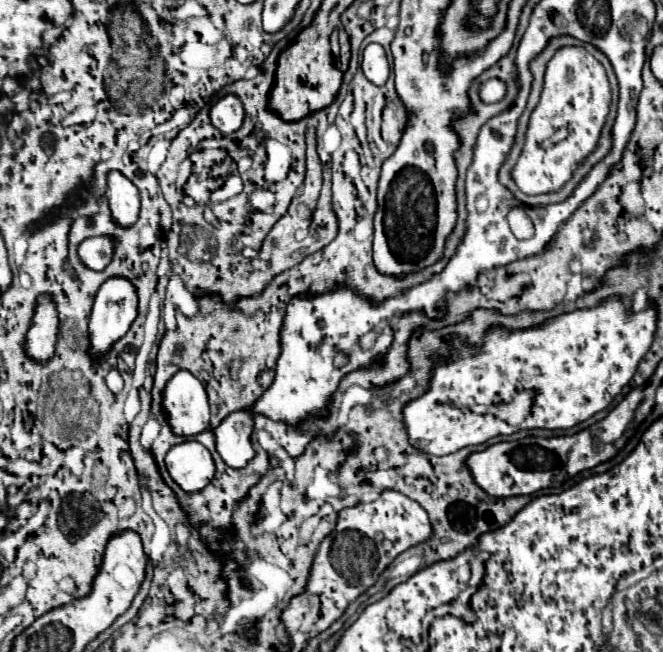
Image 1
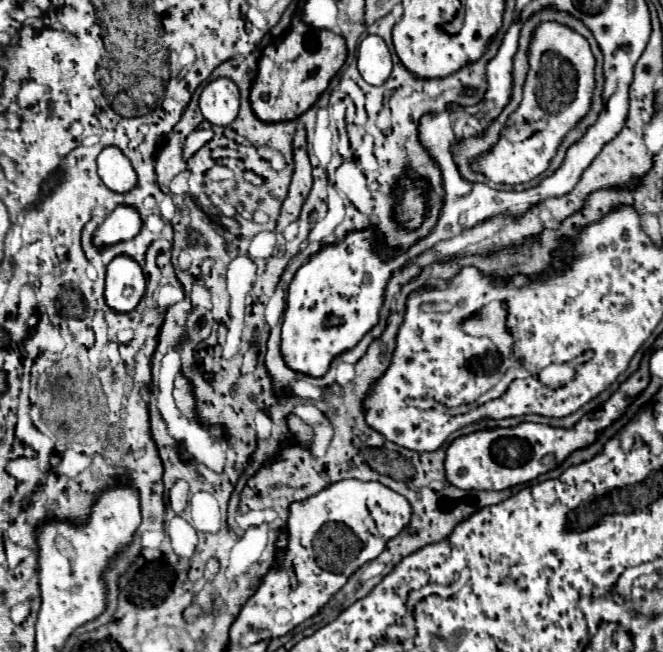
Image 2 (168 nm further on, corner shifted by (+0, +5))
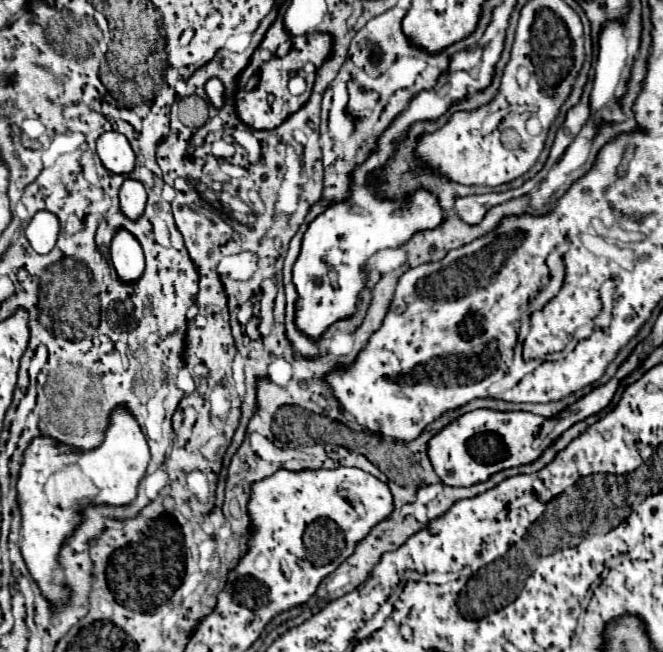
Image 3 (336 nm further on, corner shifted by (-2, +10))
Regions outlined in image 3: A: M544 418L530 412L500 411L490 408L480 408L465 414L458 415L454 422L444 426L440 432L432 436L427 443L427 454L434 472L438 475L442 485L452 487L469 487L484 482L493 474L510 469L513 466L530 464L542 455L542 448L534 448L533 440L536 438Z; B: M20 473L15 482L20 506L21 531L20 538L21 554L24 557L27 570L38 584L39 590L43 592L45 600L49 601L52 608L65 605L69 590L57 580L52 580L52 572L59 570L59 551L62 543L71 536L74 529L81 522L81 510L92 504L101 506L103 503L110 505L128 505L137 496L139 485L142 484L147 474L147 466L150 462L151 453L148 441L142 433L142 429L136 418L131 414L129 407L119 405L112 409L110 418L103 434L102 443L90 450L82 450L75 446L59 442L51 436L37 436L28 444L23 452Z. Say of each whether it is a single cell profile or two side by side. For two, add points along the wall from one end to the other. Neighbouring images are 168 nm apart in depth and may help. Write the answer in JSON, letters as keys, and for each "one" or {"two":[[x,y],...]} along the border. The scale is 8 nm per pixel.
{"A":"one","B":"one"}

